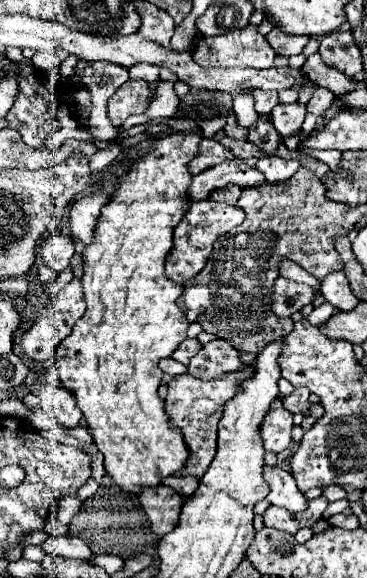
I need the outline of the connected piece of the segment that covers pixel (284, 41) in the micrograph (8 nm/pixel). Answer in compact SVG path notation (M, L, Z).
M274 27L274 29L266 35L266 39L268 39L268 43L272 45L272 49L274 49L278 55L284 55L284 57L292 57L292 55L302 53L302 49L306 47L306 43L310 41L310 37L296 37L296 35L282 33L278 27Z

